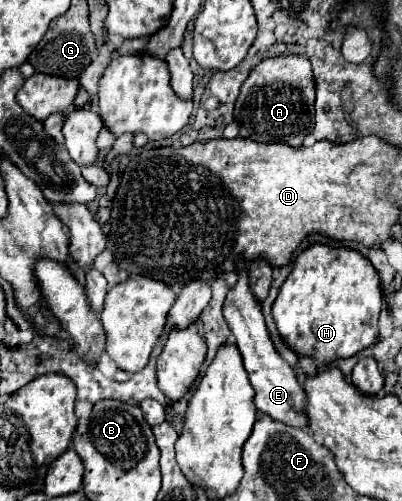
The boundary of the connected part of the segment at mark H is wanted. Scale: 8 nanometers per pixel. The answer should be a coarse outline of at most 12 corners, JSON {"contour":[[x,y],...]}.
{"contour":[[351,248],[301,252],[273,304],[317,368],[377,342],[383,294]]}

